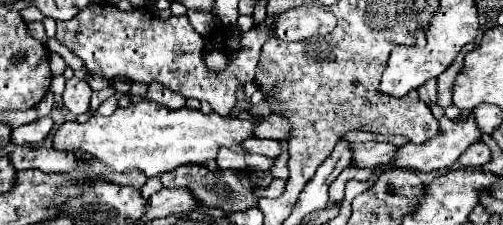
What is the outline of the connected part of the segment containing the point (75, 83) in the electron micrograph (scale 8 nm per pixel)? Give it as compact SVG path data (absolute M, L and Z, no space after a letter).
M71 77L67 79L65 91L63 91L63 103L71 113L89 113L89 97L91 97L91 87L79 79L79 77Z

